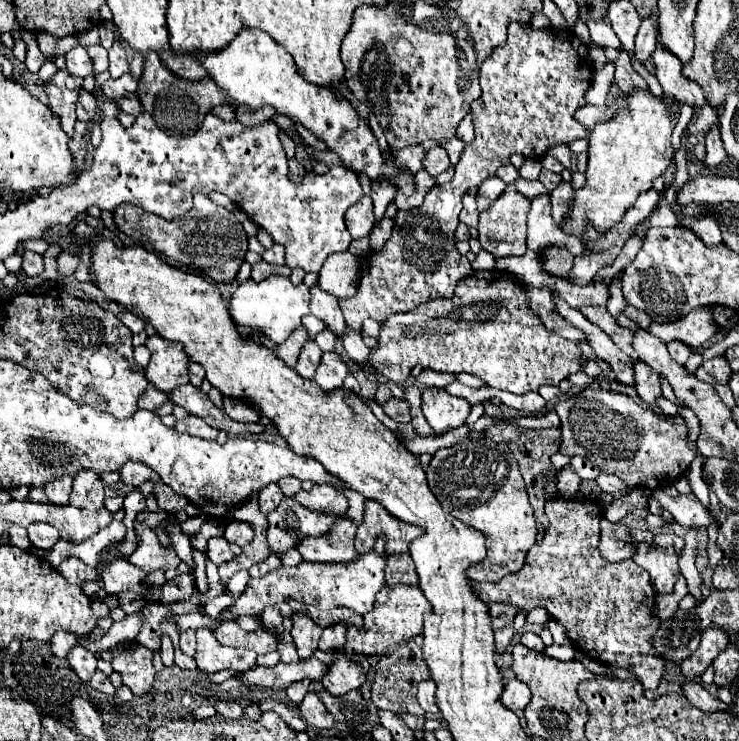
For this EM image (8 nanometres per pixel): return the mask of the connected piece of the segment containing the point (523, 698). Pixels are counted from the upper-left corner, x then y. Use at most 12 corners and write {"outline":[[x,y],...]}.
{"outline":[[519,679],[505,685],[501,701],[521,711],[531,699],[529,687]]}

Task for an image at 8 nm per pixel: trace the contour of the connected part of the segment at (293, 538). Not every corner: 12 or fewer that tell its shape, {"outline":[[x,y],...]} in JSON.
{"outline":[[293,497],[267,515],[271,553],[323,535],[333,515],[309,511]]}

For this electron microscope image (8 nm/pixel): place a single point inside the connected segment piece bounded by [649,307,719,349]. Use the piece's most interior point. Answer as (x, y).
(698, 327)

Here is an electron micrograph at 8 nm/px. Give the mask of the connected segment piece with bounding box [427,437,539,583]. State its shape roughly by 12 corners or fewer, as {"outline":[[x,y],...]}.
{"outline":[[509,447],[439,449],[427,481],[487,539],[473,583],[523,565],[539,531]]}

